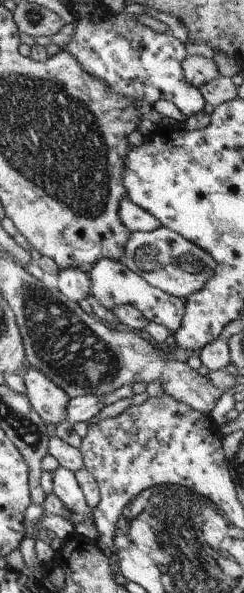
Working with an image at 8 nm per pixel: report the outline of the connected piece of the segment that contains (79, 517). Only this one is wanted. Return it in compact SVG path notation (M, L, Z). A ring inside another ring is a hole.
M58 467L52 471L51 492L60 500L68 510L72 523L78 524L90 518L91 509L85 502L84 495L76 482L73 472L64 467Z

